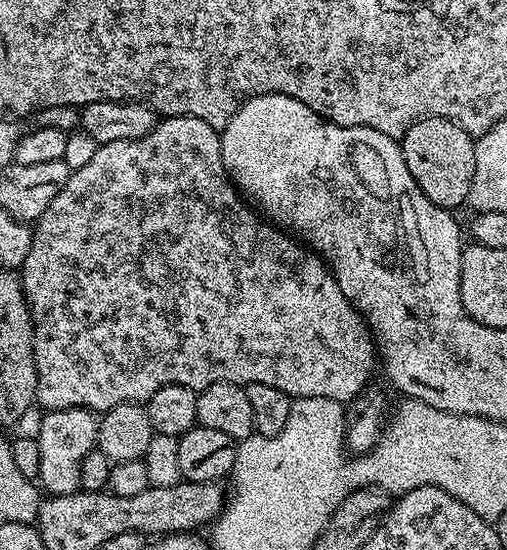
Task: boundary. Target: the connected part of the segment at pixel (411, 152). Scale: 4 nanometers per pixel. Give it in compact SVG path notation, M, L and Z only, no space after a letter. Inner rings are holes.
M433 117L418 119L406 130L400 146L408 173L412 173L416 185L426 194L428 201L437 207L455 209L469 200L478 173L478 148L475 136L469 135L459 123Z

